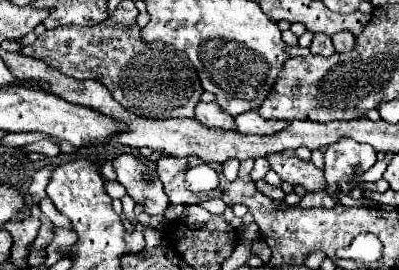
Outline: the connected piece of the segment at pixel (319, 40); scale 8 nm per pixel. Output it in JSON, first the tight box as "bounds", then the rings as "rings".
{"bounds":[310,32,334,56],"rings":[[[320,32],[320,34],[314,34],[310,52],[312,52],[312,54],[320,54],[320,56],[330,56],[330,54],[334,52],[334,48],[332,48],[332,38],[330,38],[330,36],[324,36],[322,32]]]}

